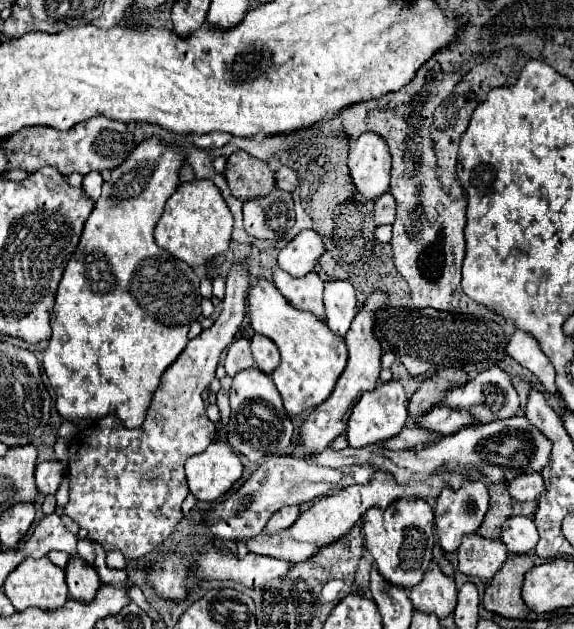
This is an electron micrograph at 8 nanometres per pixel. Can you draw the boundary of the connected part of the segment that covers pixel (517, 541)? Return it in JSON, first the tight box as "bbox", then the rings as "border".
{"bbox":[501,516,539,554],"border":[[[511,516],[501,528],[501,540],[511,554],[527,554],[537,546],[539,534],[529,516]]]}

